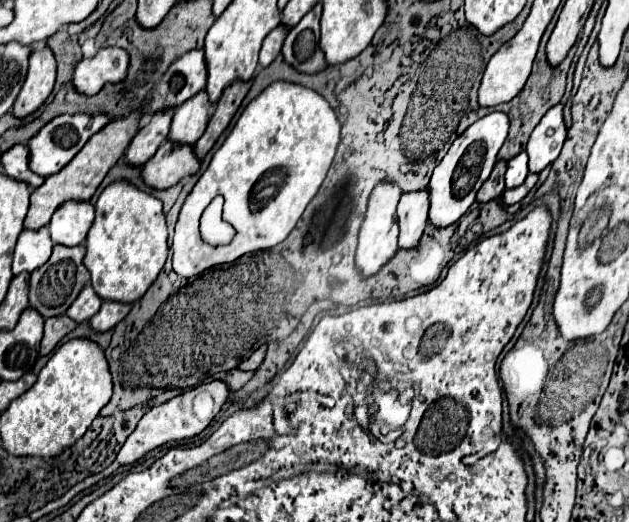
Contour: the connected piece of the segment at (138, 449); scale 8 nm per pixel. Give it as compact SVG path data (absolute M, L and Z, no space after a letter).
M213 381L213 383L205 383L199 385L195 389L189 389L185 393L181 393L179 397L169 399L163 405L151 407L139 421L137 429L127 437L125 445L121 447L121 451L117 453L117 461L109 467L109 469L117 469L121 465L129 465L135 463L137 459L141 459L145 453L149 453L155 447L165 445L167 441L179 441L179 439L187 439L187 437L195 437L199 435L211 421L213 417L219 413L219 409L223 407L223 403L229 397L229 389L223 381Z

